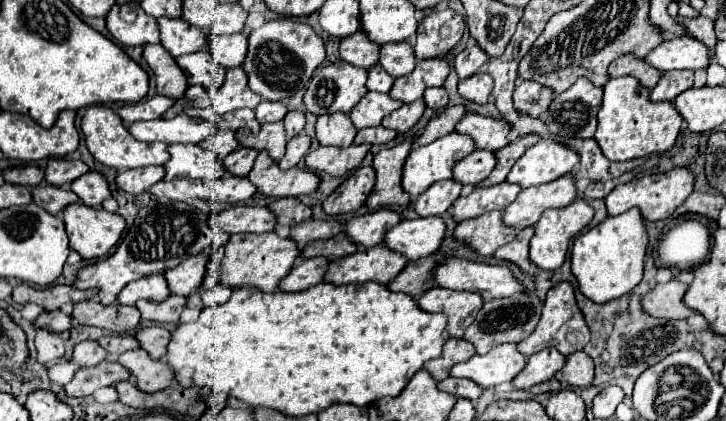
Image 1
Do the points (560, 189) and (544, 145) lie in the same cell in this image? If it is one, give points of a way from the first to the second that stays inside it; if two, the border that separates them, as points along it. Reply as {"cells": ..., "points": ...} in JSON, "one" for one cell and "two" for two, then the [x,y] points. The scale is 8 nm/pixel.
{"cells":"two","points":[[521,189],[540,186],[544,183],[551,183],[554,182],[556,179],[562,178],[564,175],[572,173]]}

